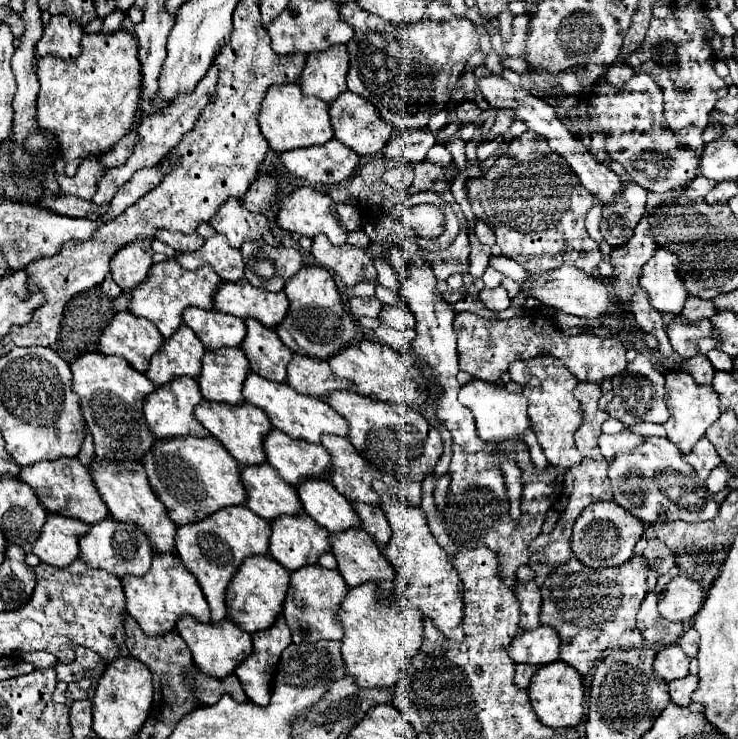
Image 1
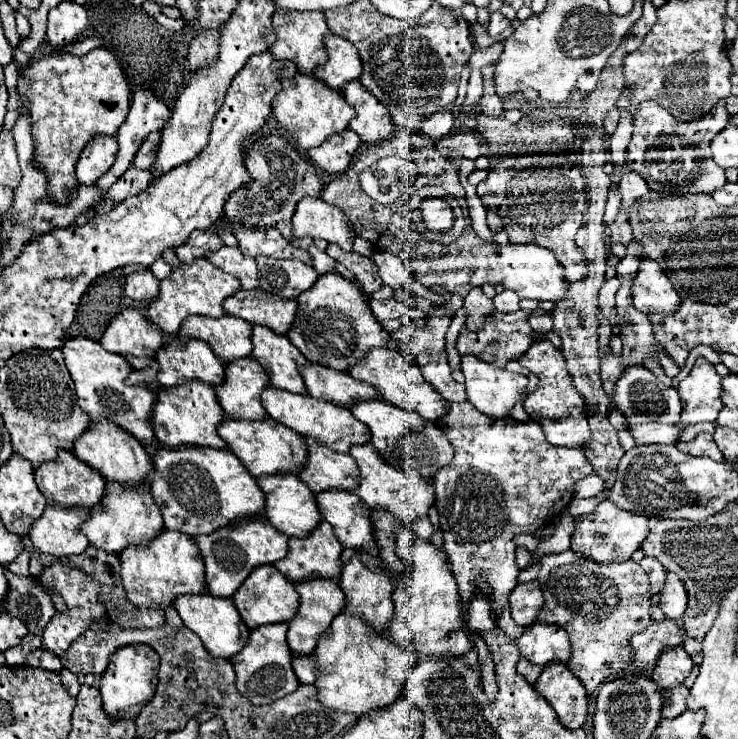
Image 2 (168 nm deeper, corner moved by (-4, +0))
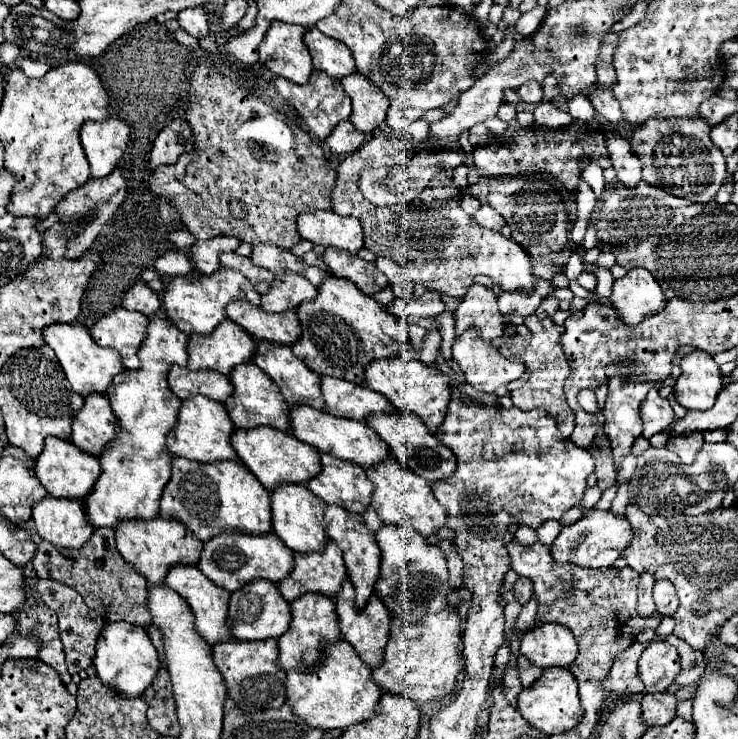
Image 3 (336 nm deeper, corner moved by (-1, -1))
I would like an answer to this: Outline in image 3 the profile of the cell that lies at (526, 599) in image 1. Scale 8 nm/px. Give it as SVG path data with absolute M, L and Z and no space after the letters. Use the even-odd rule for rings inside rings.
M520 576L518 580L516 580L516 584L514 584L514 596L516 596L516 600L524 606L526 602L530 602L530 598L532 598L532 582L530 582L530 578L524 578L524 576Z

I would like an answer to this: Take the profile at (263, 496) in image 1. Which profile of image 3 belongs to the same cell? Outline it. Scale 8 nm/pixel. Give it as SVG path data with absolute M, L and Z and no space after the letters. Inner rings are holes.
M280 484L280 488L270 492L272 500L272 528L282 542L294 552L316 552L326 546L324 530L324 502L314 496L304 484Z

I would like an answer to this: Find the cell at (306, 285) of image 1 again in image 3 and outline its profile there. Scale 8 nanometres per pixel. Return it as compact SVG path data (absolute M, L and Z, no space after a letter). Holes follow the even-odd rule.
M328 276L318 286L318 296L312 302L302 302L298 308L302 334L292 346L294 354L306 362L316 374L344 378L354 384L364 384L364 368L378 358L398 356L408 344L408 328L398 322L374 298L360 292L354 282Z

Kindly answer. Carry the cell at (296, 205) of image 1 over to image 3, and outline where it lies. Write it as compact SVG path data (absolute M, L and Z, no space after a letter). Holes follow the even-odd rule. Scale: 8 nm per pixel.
M332 210L300 214L298 232L304 240L322 246L336 246L356 254L362 248L362 226L352 216L338 216Z

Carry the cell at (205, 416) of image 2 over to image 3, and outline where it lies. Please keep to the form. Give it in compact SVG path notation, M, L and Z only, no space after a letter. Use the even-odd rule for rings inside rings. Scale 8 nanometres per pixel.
M192 396L182 400L178 422L166 436L166 446L172 454L198 460L198 462L216 462L216 460L238 460L238 454L234 452L230 444L230 436L234 432L234 424L228 418L228 412L224 410L222 402L216 402L208 396Z

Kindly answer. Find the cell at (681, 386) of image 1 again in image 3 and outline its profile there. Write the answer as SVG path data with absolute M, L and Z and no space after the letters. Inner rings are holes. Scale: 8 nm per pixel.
M694 350L680 362L682 374L676 378L674 394L686 410L710 410L722 390L722 372L708 352Z

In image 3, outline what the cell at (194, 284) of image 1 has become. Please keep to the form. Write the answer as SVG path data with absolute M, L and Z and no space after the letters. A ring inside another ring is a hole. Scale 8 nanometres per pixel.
M220 266L216 274L186 274L170 278L162 290L162 308L168 320L172 320L184 334L212 334L212 330L226 320L226 304L238 298L246 298L250 304L260 304L260 294L252 284L236 270Z

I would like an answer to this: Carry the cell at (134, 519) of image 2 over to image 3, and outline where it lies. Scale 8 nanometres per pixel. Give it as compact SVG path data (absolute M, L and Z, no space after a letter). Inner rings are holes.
M166 318L152 320L148 324L148 336L138 350L142 368L120 372L108 386L106 396L112 404L112 410L122 430L120 430L120 438L116 438L110 444L110 450L100 456L102 474L96 486L92 488L90 496L86 498L88 518L94 528L116 528L120 522L126 522L126 520L152 520L158 516L158 502L160 502L166 482L170 480L170 462L172 462L172 454L164 442L166 442L166 434L176 424L178 408L182 404L180 398L176 398L176 394L172 394L172 390L168 388L166 376L168 376L172 362L186 364L186 342L188 342L188 334L182 334L170 320Z

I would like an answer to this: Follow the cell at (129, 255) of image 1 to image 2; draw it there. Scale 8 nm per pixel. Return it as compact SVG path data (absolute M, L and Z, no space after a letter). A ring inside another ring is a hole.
M151 271L131 273L125 283L125 295L137 303L151 301L159 293L159 281L151 275Z

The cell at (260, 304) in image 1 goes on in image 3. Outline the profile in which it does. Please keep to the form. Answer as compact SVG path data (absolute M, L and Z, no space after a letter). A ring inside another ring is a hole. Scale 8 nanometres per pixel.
M230 302L228 318L240 324L250 336L262 338L276 344L294 344L300 336L300 322L294 310L286 310L280 314L268 314L262 306L250 306L250 302Z

